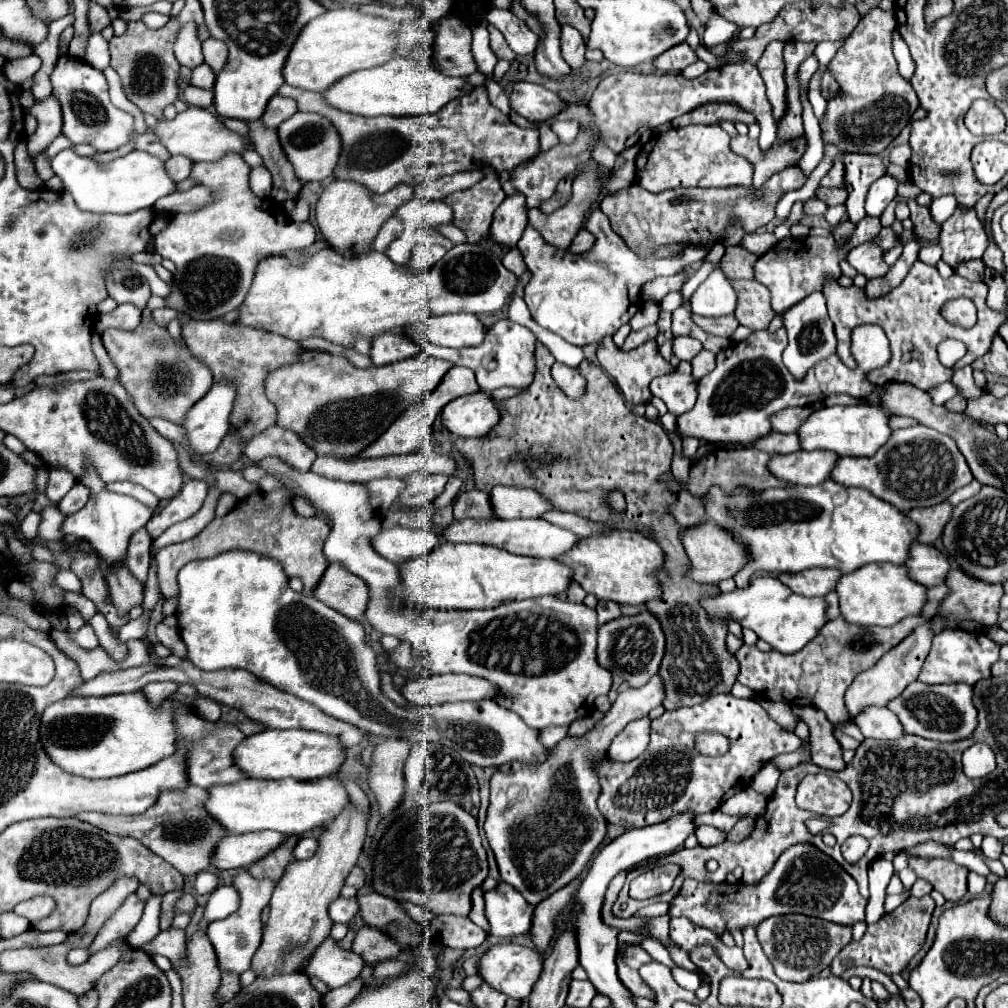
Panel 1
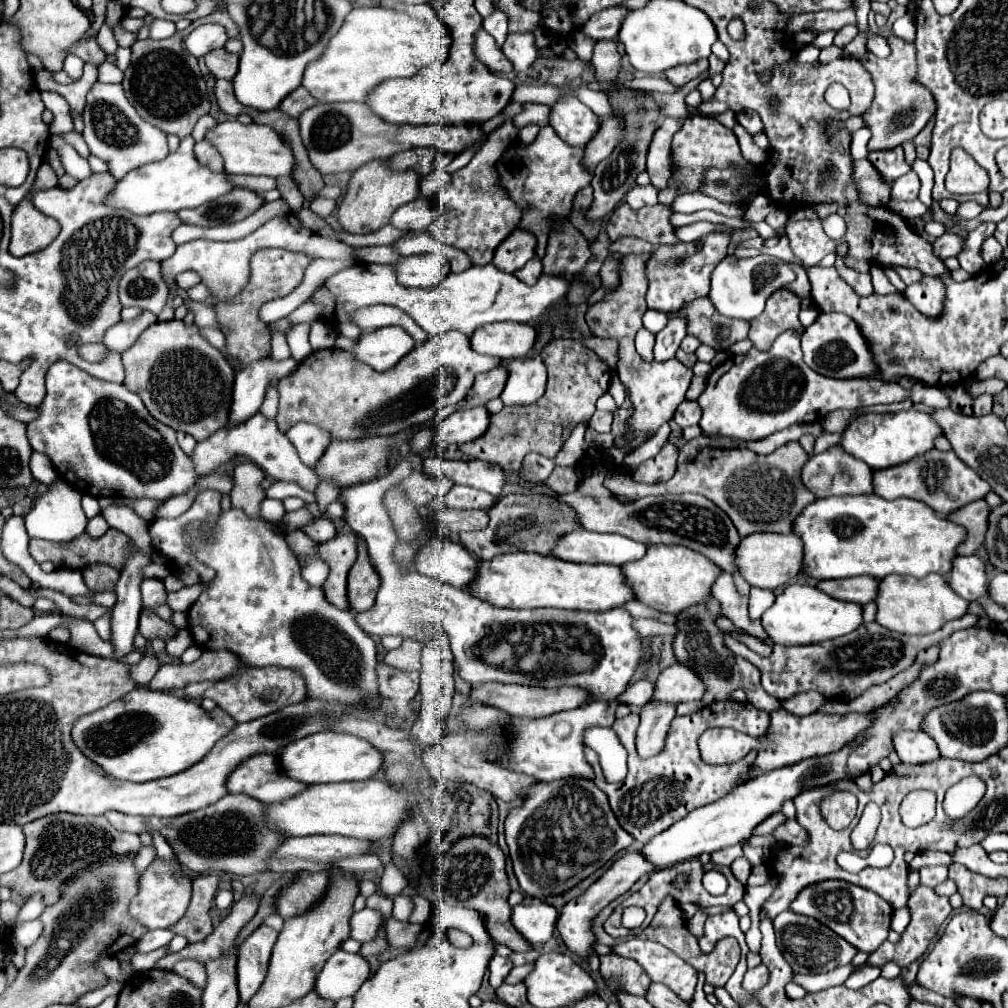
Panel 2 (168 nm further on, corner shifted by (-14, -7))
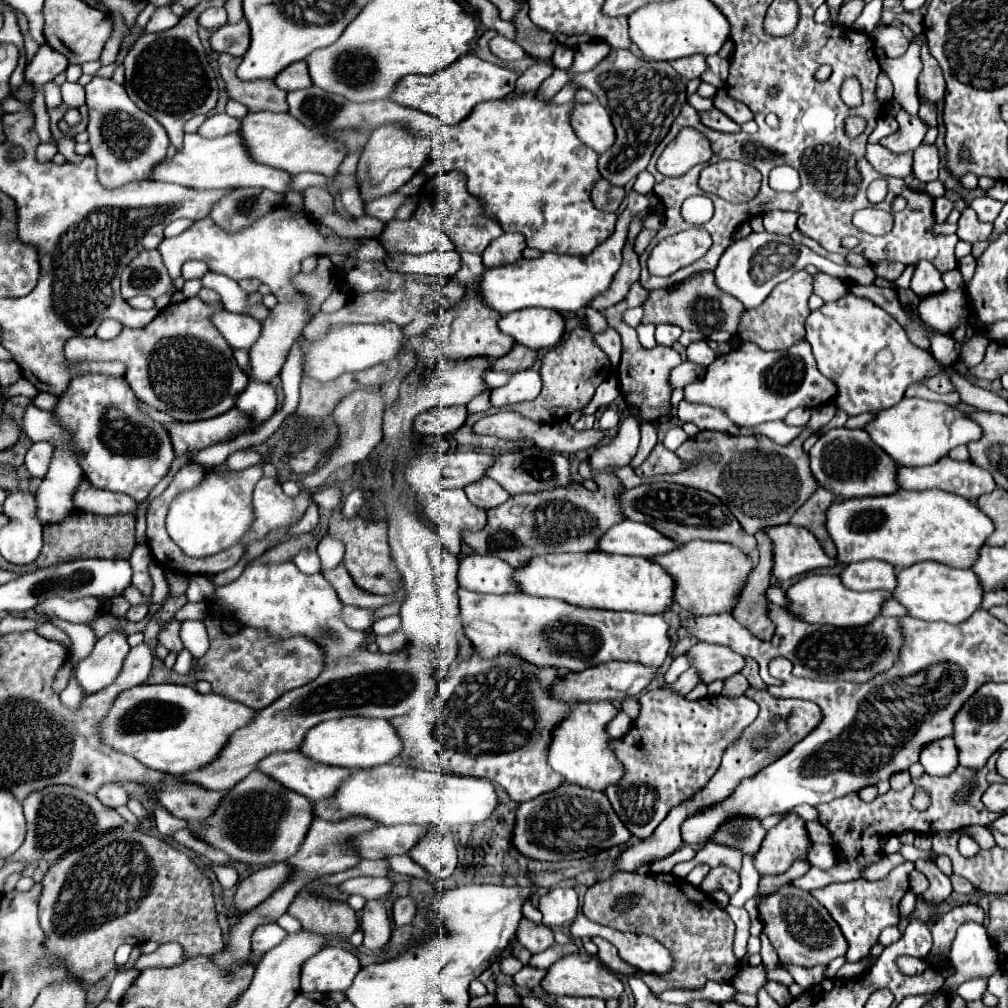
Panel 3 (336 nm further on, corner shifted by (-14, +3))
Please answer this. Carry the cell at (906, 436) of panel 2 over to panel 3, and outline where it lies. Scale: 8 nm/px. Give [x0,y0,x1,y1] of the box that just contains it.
[864,398,982,466]

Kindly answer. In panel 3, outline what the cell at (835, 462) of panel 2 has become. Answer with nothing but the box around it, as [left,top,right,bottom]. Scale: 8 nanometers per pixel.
[810,430,898,498]

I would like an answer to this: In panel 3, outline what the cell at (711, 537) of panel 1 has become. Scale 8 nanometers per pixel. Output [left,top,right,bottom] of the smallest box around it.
[766,524,838,580]

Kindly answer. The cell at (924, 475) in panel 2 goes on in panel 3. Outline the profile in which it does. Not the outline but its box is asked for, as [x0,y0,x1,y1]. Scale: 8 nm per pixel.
[898,458,996,502]

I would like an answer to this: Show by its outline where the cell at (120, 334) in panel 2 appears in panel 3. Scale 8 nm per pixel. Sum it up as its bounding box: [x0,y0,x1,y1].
[96,320,122,340]

